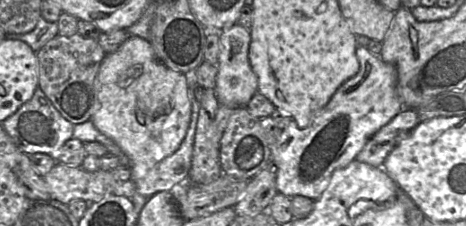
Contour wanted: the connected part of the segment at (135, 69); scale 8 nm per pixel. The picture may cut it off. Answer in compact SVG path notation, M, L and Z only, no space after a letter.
M131 35L116 51L107 53L96 77L96 90L98 109L91 121L121 148L134 165L144 164L150 168L179 148L191 120L186 76L160 62L147 40Z

